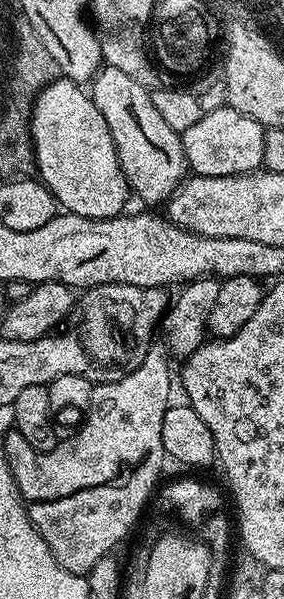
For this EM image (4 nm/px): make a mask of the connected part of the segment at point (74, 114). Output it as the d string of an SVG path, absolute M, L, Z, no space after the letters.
M61 78L42 89L32 105L30 127L35 171L43 184L54 193L61 209L91 220L108 220L125 211L124 203L128 196L130 200L130 189L114 150L114 138L110 138L110 126L106 126L106 118L102 118L98 106L94 106L91 95L81 85Z

